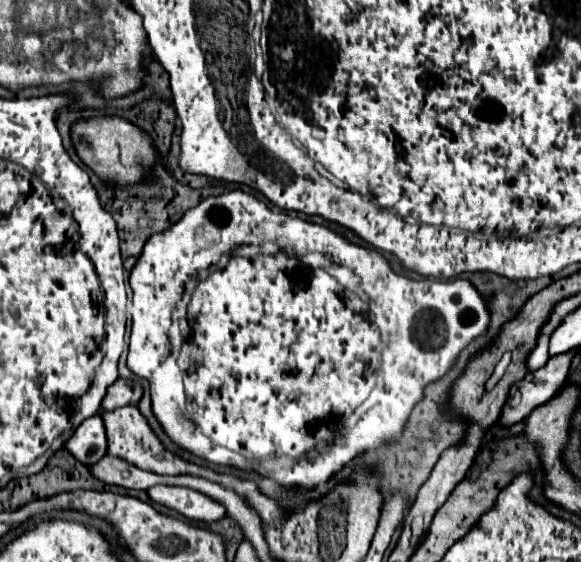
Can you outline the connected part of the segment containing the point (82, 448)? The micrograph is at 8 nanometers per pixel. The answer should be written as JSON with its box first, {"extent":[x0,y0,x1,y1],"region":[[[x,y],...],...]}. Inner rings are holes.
{"extent":[64,414,106,466],"region":[[[96,414],[92,418],[86,418],[70,436],[70,440],[66,440],[64,448],[86,466],[98,462],[106,454],[106,432],[102,416]]]}

